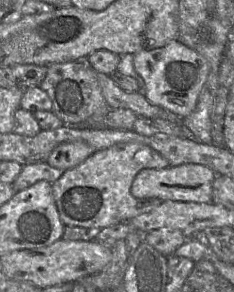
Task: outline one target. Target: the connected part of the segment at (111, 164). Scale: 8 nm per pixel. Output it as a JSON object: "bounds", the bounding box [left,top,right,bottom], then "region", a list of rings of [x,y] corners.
{"bounds":[52,143,169,229],"region":[[[118,143],[95,151],[78,166],[64,171],[52,184],[60,218],[65,226],[102,229],[148,213],[157,208],[162,200],[134,197],[131,193],[133,180],[143,169],[162,169],[169,166],[166,158],[143,143]]]}

